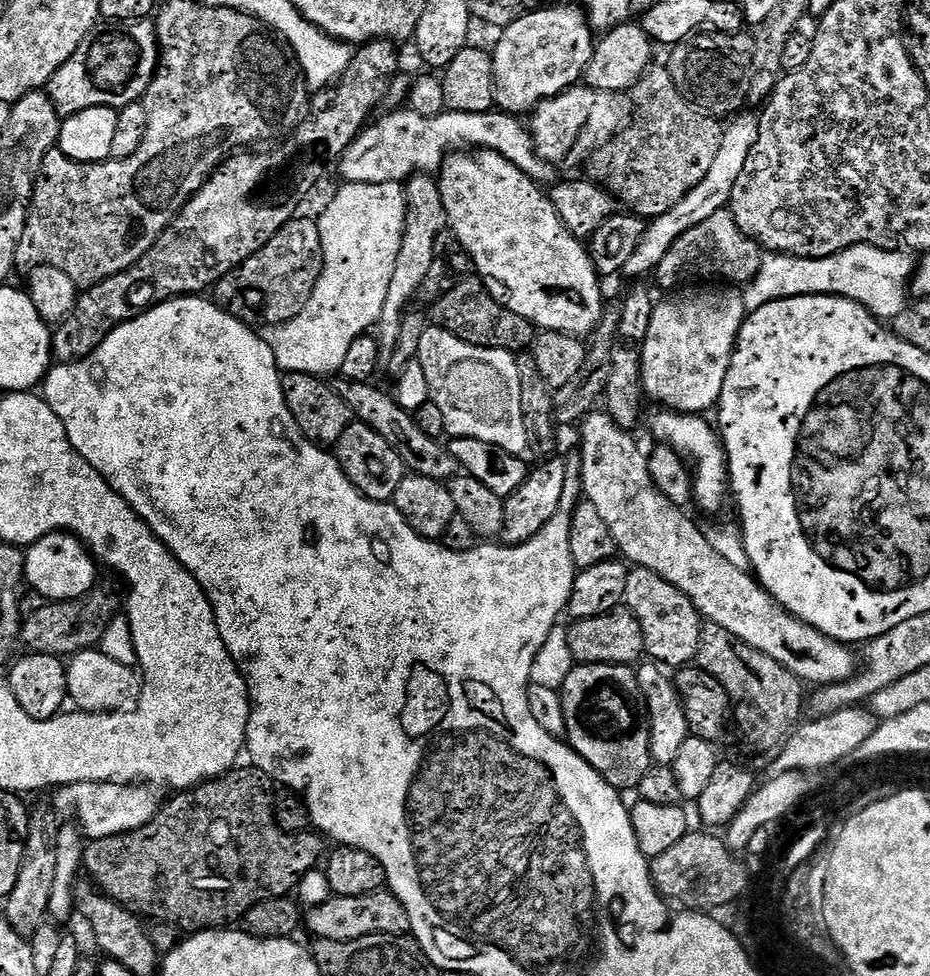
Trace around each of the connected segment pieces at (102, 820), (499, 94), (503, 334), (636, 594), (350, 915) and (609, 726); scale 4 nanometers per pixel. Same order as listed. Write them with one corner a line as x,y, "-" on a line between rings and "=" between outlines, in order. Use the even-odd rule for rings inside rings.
66,784
55,793
54,807
57,813
76,811
78,827
88,840
97,840
107,836
121,836
123,832
133,832
136,828
146,826
158,811
156,796
151,787
130,784
=
537,7
519,16
511,26
499,33
500,41
491,53
495,107
513,114
531,113
543,100
561,96
581,83
592,57
594,32
588,17
579,7
=
469,274
458,280
449,293
431,305
431,323
462,338
462,342
479,348
497,348
513,354
525,351
533,343
534,325
504,307
503,303
499,299
495,300
484,287
485,281
476,274
=
633,567
626,578
623,607
638,618
644,635
644,651
657,665
669,664
672,670
679,670
695,661
702,617
682,590
670,586
670,582
650,570
=
387,890
371,892
365,896
338,896
332,898
316,907
309,907
306,912
306,928
313,932
316,940
357,940
367,936
391,936
393,938
403,937
403,932
409,931
408,915
398,902
398,898
=
576,664
569,670
563,684
558,688
560,712
564,715
564,728
568,731
566,740
589,766
600,772
601,778
610,787
617,790
625,790
624,788
636,790
646,776
652,760
648,730
642,730
640,726
646,719
646,709
639,699
634,701
632,706
630,702
614,702
616,694
612,686
614,686
612,664
-
598,680
602,684
600,690
-
596,704
614,704
614,706
594,708
-
624,706
630,706
632,710
632,712
626,710
628,718
624,718

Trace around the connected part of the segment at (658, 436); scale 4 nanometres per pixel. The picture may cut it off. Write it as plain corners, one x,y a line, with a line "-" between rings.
660,410
652,420
652,436
657,445
673,448
689,461
700,463
694,468
694,500
697,505
700,503
706,511
712,512
716,508
716,500
722,499
724,492
726,496
726,457
717,429
713,425
711,428
704,419
700,414

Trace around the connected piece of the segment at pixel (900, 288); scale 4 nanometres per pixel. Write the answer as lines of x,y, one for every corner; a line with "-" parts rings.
856,244
853,248
817,260
787,254
768,254
761,259
756,277
743,289
744,307
748,312
753,312
770,302
788,300
791,296
845,296
847,300
858,302
868,309
877,320
890,322
909,303
913,271
914,260
907,251
886,252
869,244

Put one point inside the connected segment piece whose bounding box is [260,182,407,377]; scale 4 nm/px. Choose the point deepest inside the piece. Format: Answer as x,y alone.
361,231

